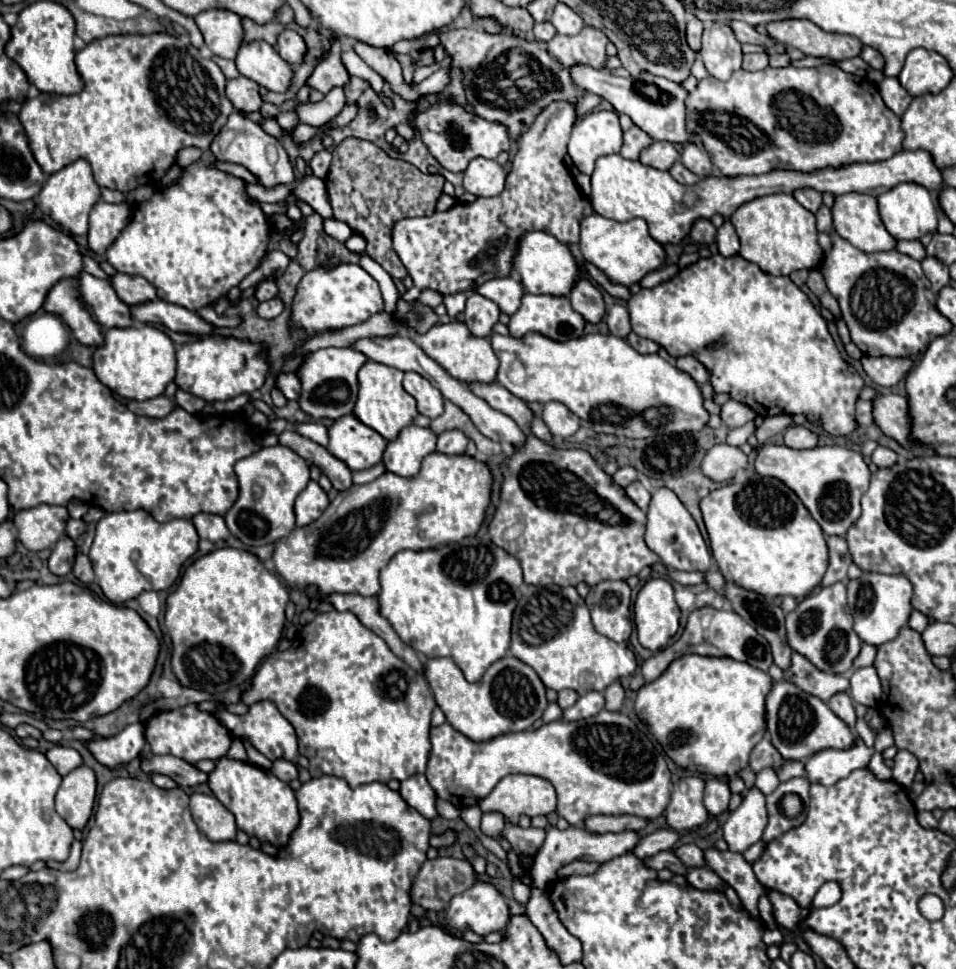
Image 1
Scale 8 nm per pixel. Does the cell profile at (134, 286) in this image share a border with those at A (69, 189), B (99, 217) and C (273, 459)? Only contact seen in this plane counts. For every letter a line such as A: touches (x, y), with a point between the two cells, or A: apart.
A: apart
B: apart
C: apart

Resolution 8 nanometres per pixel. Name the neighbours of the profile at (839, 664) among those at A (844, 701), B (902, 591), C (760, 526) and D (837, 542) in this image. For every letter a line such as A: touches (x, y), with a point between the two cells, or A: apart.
A: apart
B: touches (851, 616)
C: touches (809, 595)
D: touches (833, 583)

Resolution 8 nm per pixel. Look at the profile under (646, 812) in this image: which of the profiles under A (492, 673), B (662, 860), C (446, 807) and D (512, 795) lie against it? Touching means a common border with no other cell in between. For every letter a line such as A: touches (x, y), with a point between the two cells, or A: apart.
A: touches (484, 740)
B: apart
C: touches (449, 802)
D: touches (527, 774)

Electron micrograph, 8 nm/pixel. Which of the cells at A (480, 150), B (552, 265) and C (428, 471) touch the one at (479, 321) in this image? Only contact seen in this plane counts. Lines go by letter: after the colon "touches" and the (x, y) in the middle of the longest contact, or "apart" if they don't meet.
A: apart
B: apart
C: apart

